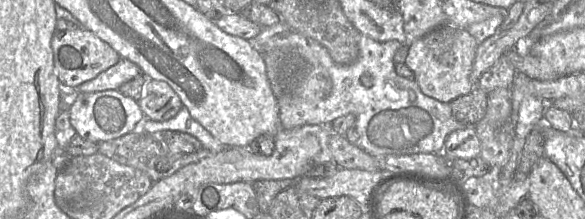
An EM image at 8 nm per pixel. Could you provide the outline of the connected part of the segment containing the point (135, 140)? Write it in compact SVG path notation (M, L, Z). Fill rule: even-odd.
M130 132L110 141L99 143L98 153L113 159L116 162L134 167L144 172L147 176L149 176L152 182L157 182L166 178L174 174L180 168L191 163L196 163L201 159L212 155L212 153L204 147L202 147L199 151L189 154L172 154L170 152L164 152L160 146L160 142L155 140L152 137L152 134L134 132Z

